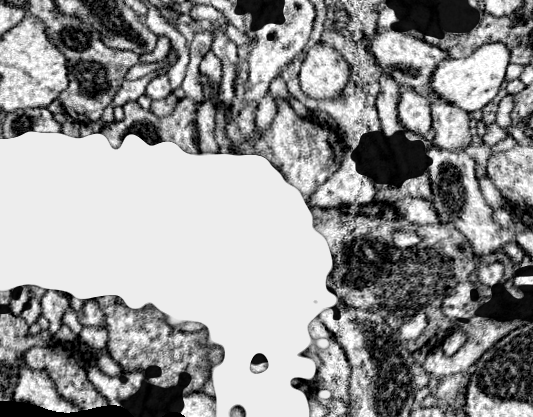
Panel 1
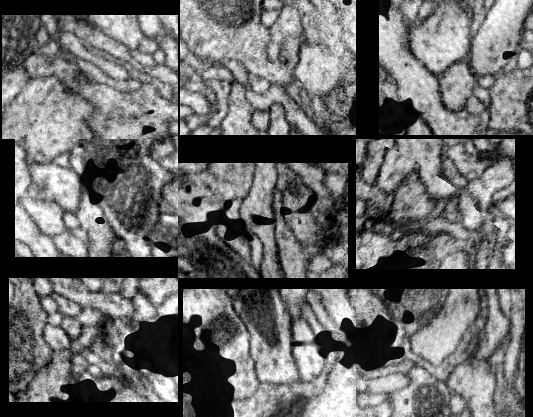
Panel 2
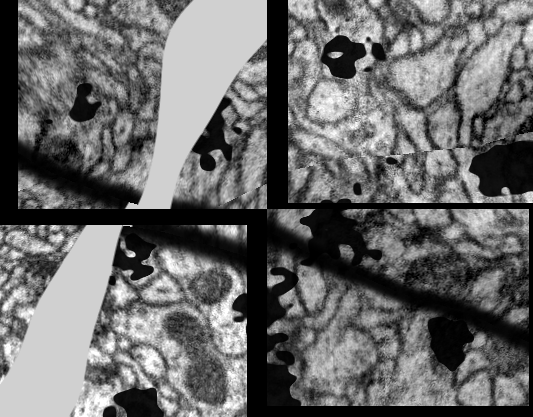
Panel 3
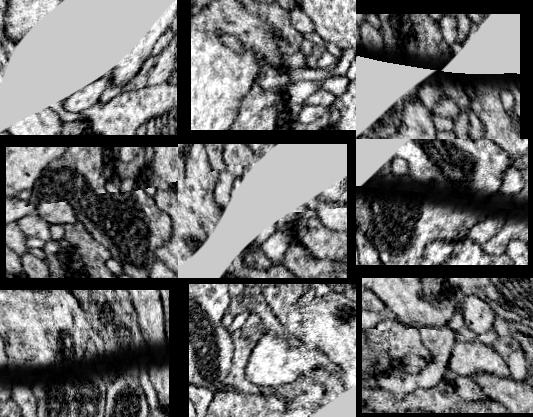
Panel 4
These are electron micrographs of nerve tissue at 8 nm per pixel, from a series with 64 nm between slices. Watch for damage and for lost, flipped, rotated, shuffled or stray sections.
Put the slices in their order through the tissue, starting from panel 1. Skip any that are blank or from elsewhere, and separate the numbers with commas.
1, 3, 2, 4

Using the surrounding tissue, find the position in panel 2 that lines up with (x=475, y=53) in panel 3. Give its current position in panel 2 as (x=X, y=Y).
(x=478, y=30)

